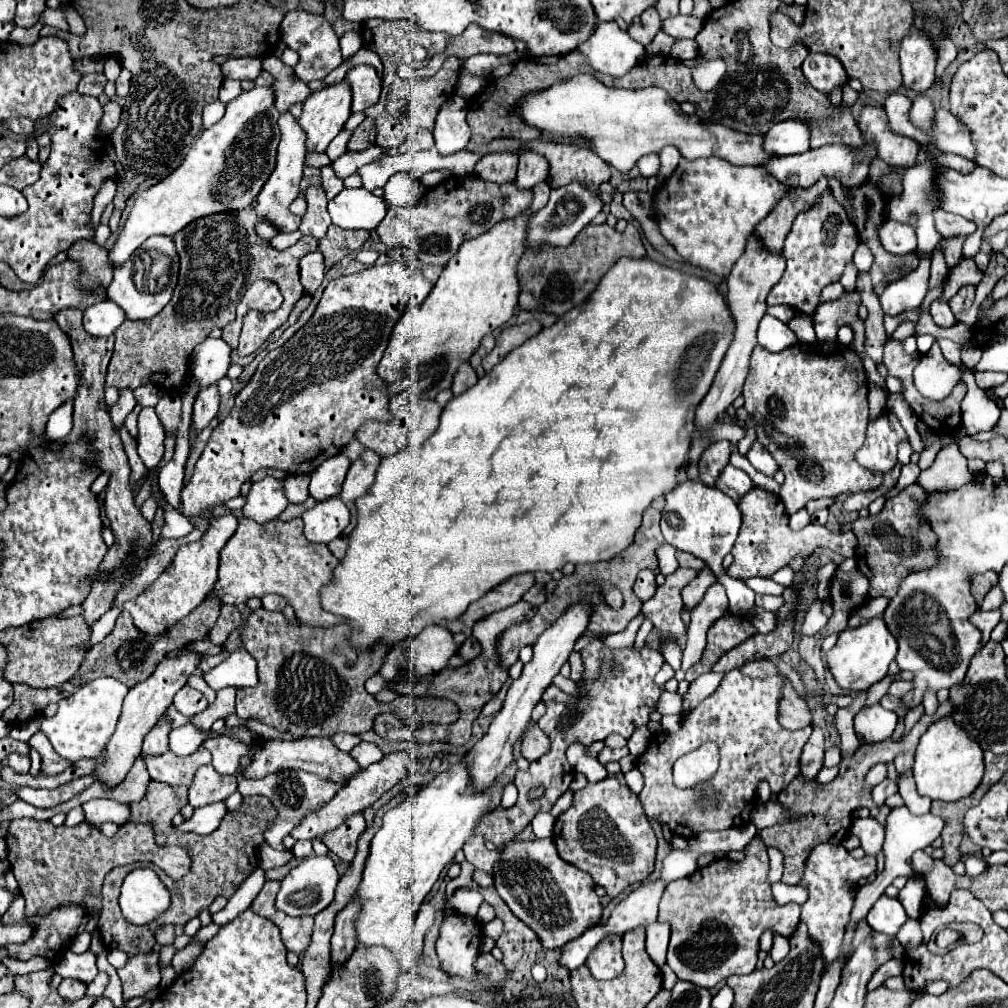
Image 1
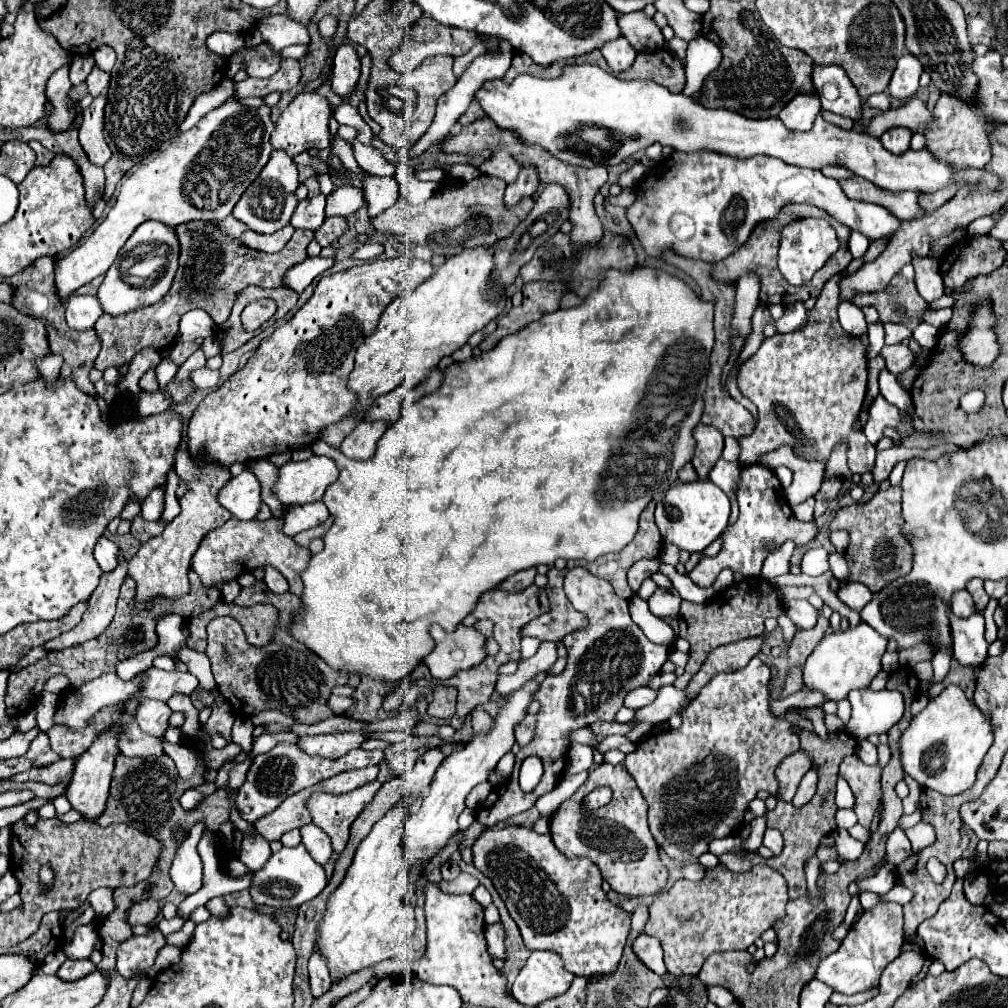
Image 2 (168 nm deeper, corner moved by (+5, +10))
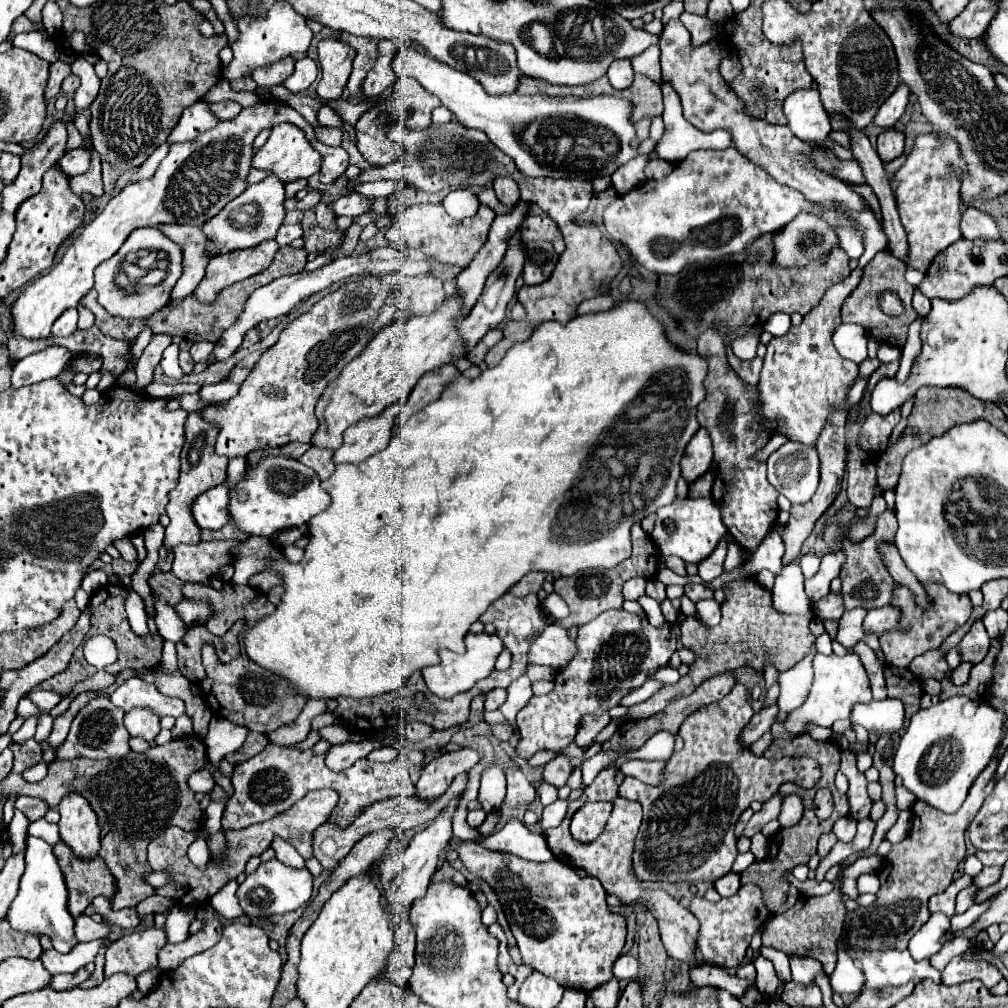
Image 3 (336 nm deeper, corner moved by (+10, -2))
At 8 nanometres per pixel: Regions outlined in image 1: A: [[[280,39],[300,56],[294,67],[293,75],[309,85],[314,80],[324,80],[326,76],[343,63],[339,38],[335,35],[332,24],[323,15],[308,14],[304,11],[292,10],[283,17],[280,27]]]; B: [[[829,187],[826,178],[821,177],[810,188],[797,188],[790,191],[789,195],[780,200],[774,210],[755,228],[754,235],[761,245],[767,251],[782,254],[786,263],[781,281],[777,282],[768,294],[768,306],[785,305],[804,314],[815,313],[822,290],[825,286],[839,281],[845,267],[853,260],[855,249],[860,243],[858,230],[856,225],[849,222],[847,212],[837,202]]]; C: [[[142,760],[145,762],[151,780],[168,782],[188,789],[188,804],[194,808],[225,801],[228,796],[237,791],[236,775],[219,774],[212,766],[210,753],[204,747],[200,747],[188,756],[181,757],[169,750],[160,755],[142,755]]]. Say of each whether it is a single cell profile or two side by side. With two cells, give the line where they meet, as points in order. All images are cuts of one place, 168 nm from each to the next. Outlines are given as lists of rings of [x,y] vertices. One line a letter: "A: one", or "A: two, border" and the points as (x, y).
A: one
B: two, border (828, 188), (810, 209), (800, 213), (792, 221), (779, 252)
C: two, border (210, 761), (204, 762), (194, 772), (188, 789)

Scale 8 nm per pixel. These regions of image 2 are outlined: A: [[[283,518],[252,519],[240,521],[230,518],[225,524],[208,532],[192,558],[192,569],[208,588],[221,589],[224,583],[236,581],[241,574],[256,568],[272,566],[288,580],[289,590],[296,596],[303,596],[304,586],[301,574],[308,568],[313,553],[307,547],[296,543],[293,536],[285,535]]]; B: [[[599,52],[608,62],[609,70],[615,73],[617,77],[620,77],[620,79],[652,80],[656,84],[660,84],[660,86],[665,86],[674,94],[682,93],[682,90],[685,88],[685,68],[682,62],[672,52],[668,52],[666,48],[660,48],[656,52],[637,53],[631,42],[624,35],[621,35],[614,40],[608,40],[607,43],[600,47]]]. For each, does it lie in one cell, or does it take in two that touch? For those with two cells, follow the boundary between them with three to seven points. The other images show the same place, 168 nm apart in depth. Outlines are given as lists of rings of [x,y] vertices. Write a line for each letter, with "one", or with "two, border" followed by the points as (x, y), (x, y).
A: one
B: two, border (637, 53), (631, 65), (626, 70), (619, 71), (616, 74)

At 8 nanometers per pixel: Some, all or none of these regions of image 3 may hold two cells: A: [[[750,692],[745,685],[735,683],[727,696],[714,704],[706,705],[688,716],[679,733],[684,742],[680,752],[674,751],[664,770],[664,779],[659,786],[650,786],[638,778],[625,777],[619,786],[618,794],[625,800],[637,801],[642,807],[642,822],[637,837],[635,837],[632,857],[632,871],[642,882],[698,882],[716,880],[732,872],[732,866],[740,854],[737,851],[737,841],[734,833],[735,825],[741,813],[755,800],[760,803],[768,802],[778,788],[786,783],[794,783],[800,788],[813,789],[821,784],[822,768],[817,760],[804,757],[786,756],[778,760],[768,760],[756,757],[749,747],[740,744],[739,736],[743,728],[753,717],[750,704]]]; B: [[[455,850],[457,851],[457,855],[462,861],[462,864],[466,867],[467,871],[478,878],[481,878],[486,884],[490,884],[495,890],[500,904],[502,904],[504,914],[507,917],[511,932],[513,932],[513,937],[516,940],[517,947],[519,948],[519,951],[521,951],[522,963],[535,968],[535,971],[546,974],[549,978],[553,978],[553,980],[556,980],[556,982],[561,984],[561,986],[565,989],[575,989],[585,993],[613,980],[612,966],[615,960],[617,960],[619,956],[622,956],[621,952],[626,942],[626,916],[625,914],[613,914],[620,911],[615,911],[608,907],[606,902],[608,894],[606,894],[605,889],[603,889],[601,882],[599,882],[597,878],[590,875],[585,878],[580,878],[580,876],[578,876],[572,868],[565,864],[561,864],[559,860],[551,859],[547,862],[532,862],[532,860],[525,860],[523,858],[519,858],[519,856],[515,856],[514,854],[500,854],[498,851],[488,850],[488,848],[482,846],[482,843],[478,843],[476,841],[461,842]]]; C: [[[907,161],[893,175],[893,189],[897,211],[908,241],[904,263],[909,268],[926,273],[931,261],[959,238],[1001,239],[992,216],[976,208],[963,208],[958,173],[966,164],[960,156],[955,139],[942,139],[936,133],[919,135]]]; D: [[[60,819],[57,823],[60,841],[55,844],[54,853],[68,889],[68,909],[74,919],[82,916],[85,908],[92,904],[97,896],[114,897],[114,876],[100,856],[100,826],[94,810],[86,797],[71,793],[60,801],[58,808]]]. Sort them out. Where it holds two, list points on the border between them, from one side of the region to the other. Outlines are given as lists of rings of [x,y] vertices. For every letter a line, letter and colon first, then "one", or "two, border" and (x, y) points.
A: one
B: one
C: two, border (962, 208), (959, 210), (959, 230), (962, 236)
D: two, border (60, 841), (80, 859), (90, 860), (97, 855)

